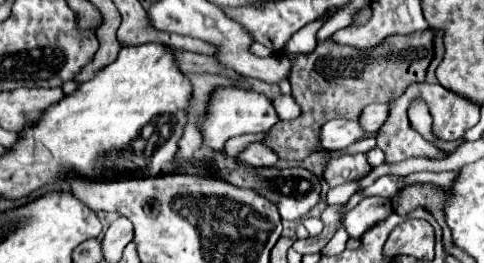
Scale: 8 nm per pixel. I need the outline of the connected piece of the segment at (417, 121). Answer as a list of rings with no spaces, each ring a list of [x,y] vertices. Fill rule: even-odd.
[[[417,98],[413,100],[407,110],[407,114],[409,114],[409,122],[411,122],[413,130],[417,130],[427,142],[431,142],[433,146],[437,146],[439,150],[451,154],[455,148],[464,143],[464,140],[461,139],[445,142],[445,140],[441,140],[441,138],[437,138],[437,136],[433,134],[433,130],[431,130],[431,126],[433,126],[433,118],[431,118],[428,107],[422,99]]]

